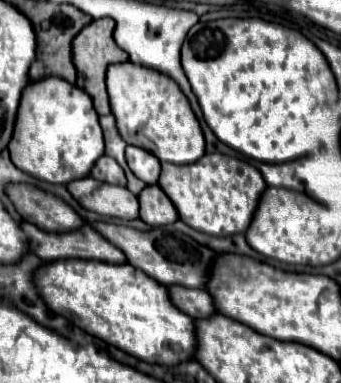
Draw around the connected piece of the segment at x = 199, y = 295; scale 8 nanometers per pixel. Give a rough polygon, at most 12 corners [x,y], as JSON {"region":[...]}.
{"region":[[172,289],[170,301],[182,313],[204,319],[216,313],[204,289]]}

